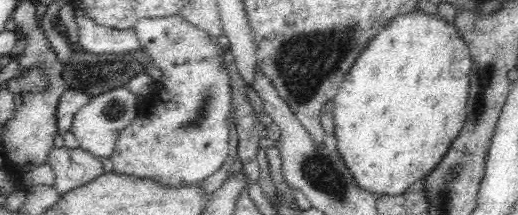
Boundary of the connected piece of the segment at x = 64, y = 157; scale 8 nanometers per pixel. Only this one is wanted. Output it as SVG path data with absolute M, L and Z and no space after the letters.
M52 148L48 162L55 173L55 190L62 196L104 173L92 153L78 149Z

